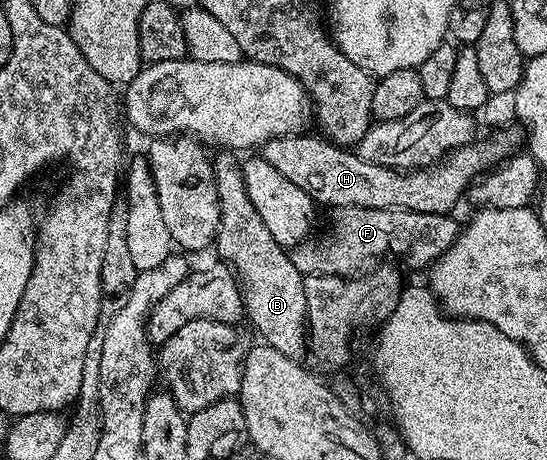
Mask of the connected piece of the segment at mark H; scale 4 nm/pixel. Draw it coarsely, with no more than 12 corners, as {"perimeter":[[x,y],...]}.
{"perimeter":[[516,125],[395,171],[319,134],[262,157],[313,203],[447,215],[522,147]]}

